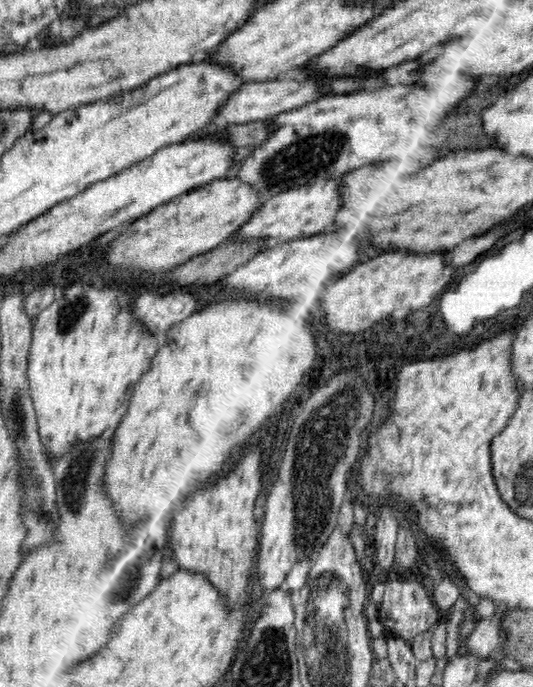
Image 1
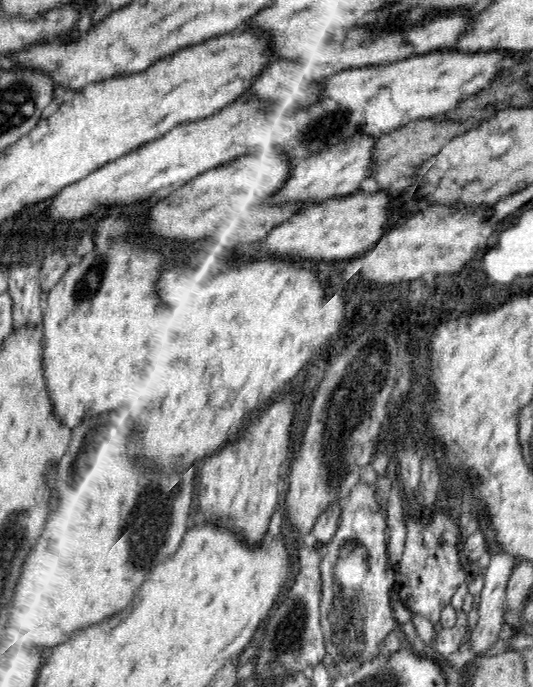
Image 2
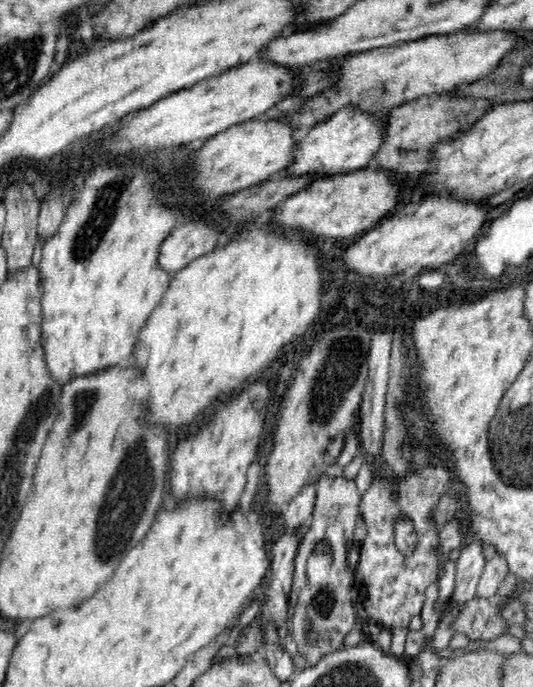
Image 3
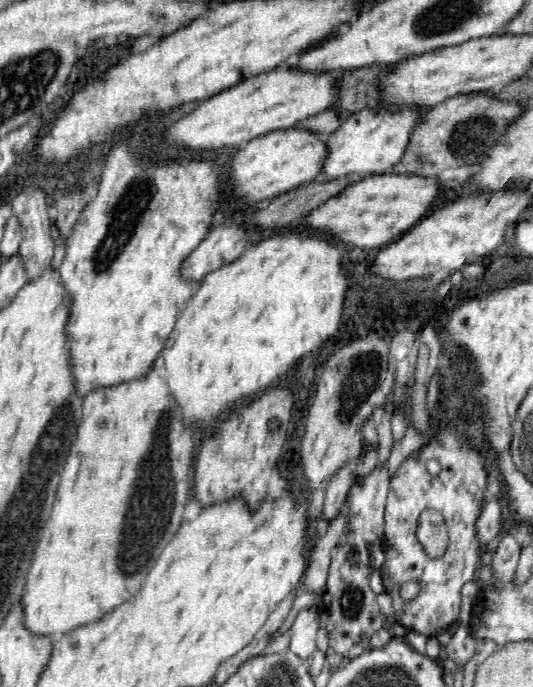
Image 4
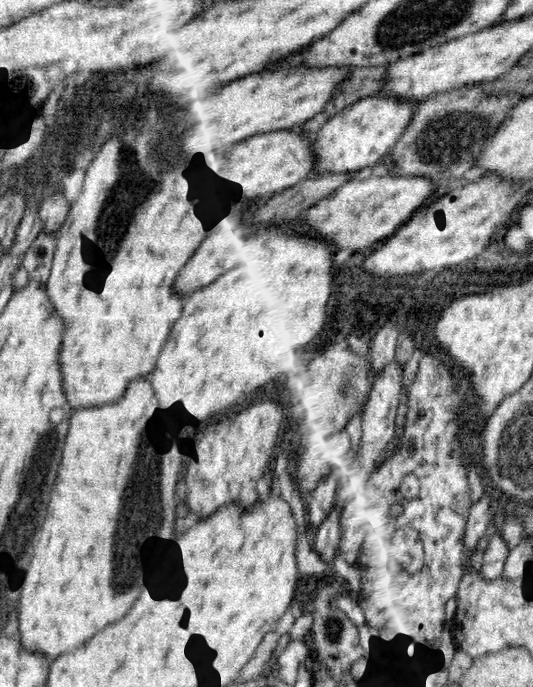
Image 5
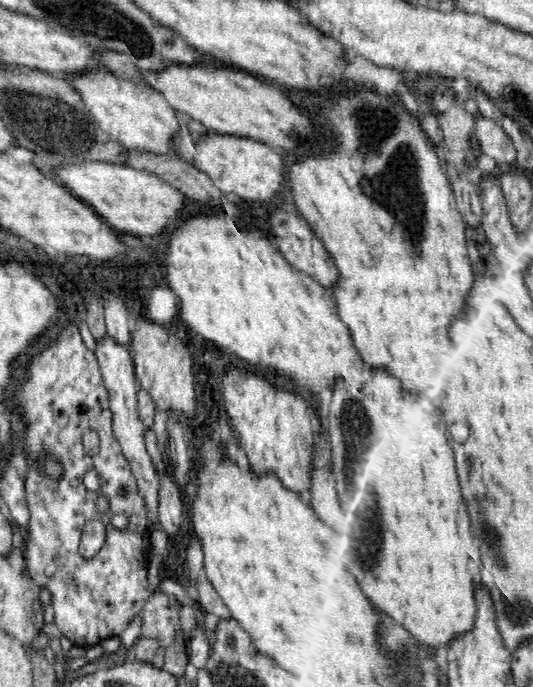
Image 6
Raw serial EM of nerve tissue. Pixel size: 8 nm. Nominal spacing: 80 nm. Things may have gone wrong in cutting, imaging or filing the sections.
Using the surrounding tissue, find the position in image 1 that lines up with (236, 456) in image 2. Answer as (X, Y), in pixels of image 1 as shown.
(214, 488)

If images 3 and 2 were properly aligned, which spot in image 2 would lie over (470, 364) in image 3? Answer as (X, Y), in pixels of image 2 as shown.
(500, 359)

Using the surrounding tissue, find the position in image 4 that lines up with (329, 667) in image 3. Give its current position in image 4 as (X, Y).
(361, 672)

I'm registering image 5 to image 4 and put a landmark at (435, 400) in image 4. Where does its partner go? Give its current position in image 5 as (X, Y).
(408, 420)

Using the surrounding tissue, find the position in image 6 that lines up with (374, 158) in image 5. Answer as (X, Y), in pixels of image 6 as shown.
(134, 153)

